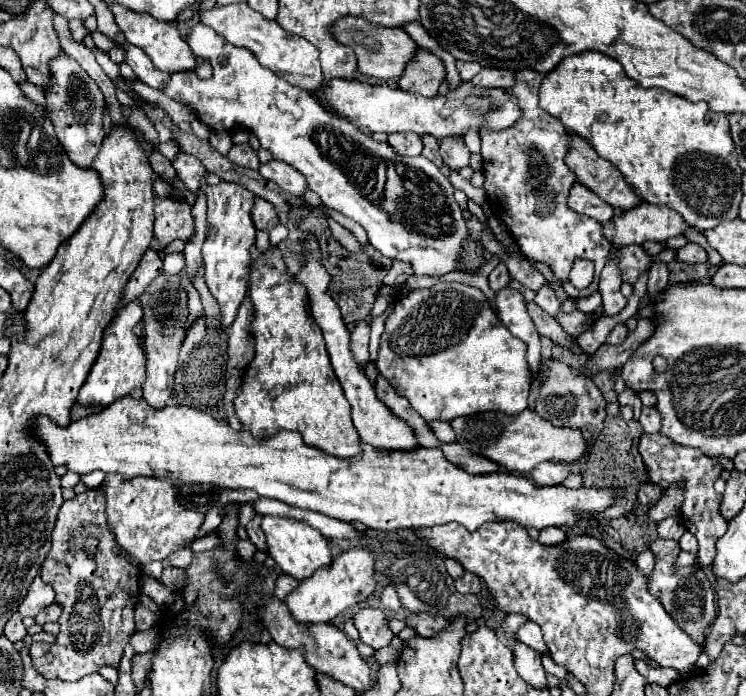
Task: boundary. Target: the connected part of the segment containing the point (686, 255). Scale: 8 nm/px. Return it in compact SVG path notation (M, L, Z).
M686 244L684 248L678 250L678 260L688 262L688 264L696 264L696 262L708 262L708 252L698 246L698 244Z

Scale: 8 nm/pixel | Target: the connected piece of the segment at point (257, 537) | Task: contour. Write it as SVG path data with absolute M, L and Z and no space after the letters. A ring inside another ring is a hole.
M254 514L254 518L246 524L246 532L248 532L248 536L250 536L250 540L256 544L256 548L260 548L260 550L266 550L266 542L264 542L264 532L262 532L262 528L260 528L260 520L262 520L264 516L262 514Z

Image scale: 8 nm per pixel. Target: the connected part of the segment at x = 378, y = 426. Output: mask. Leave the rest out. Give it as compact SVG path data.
M312 234L304 236L302 244L304 244L304 264L302 264L300 272L294 276L294 280L298 284L304 284L306 290L308 290L312 318L318 324L318 328L322 330L322 334L324 334L326 350L330 354L330 362L332 362L334 374L338 376L338 380L340 380L340 384L344 388L346 400L352 406L352 420L354 420L354 426L356 426L356 430L360 434L360 440L366 442L366 444L370 444L370 446L384 448L384 450L404 450L404 452L410 452L410 450L420 448L420 444L416 442L416 434L412 432L412 428L408 428L408 424L404 424L404 420L392 416L388 412L388 408L384 408L384 402L378 400L378 396L374 392L374 386L370 384L366 372L356 362L356 358L354 358L354 354L350 350L350 332L348 332L348 328L346 328L346 324L342 320L342 312L340 312L338 304L328 294L328 284L330 284L332 276L322 266L322 252L318 248L316 236L312 236Z

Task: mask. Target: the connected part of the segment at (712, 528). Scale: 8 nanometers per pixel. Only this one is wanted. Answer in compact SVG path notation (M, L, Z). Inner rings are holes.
M642 434L640 438L640 454L644 458L644 464L648 466L648 480L668 488L672 482L686 482L686 494L684 494L684 504L682 504L682 520L684 526L696 536L698 540L698 562L700 566L708 568L712 564L712 558L716 554L714 542L726 532L728 520L718 512L722 496L718 496L712 490L714 480L720 476L720 464L714 458L704 456L698 448L684 448L682 444L672 444L668 436L664 434Z

